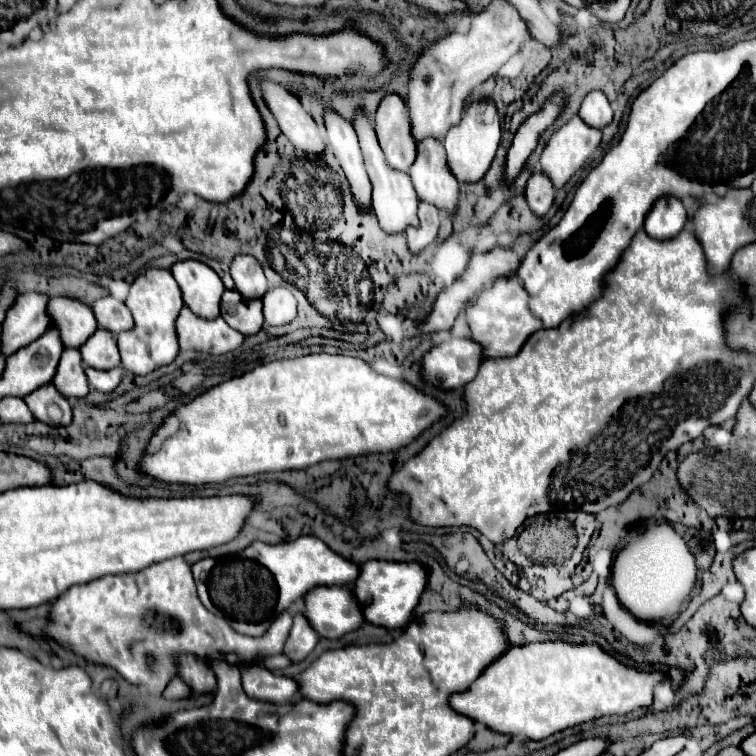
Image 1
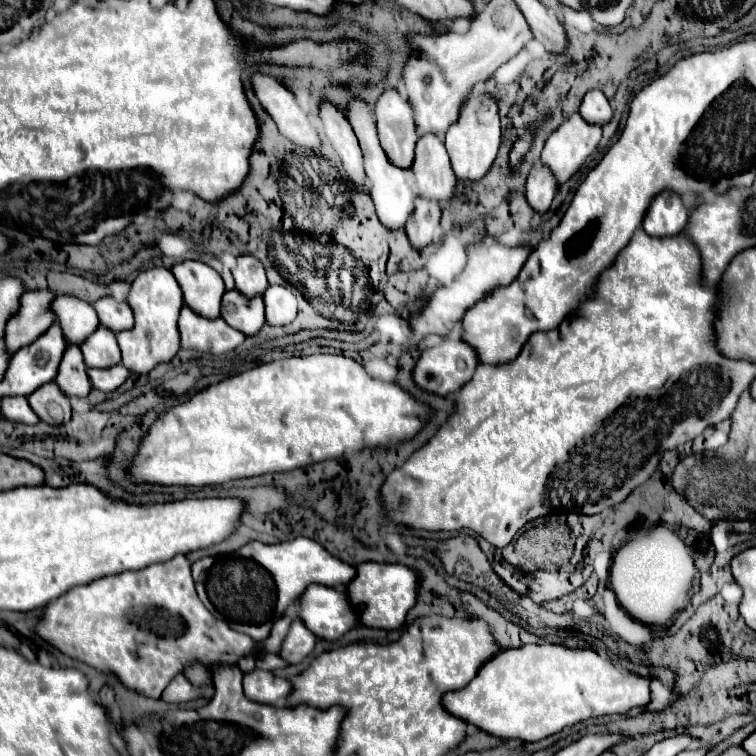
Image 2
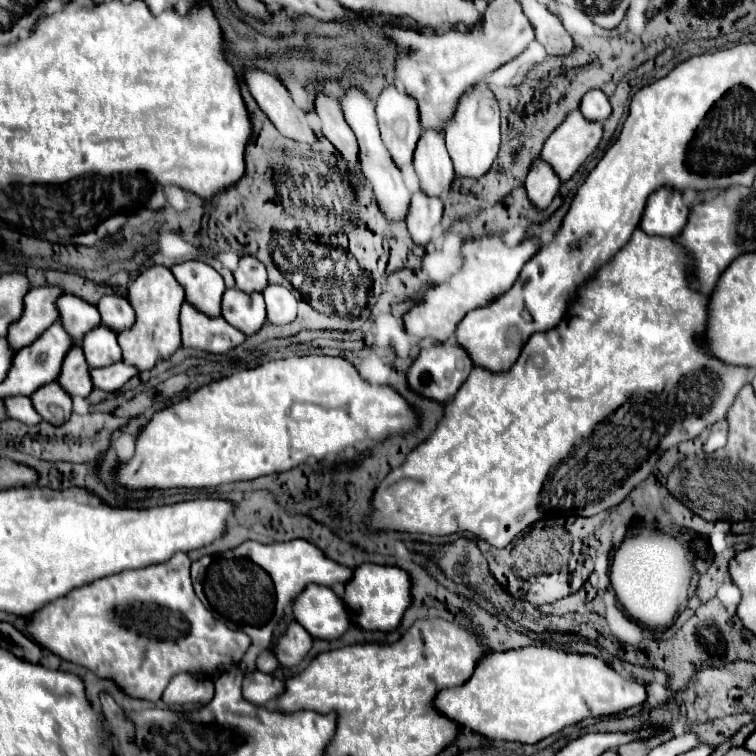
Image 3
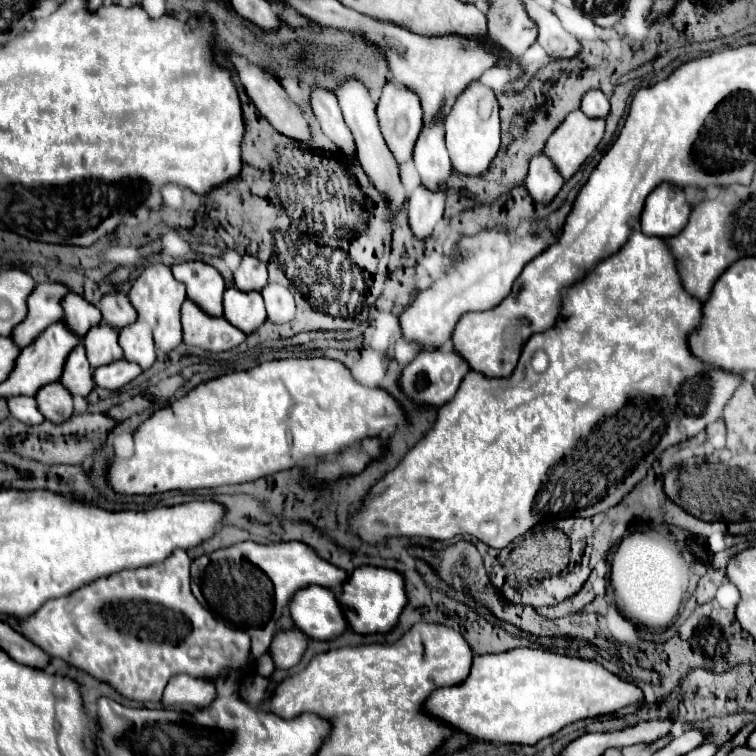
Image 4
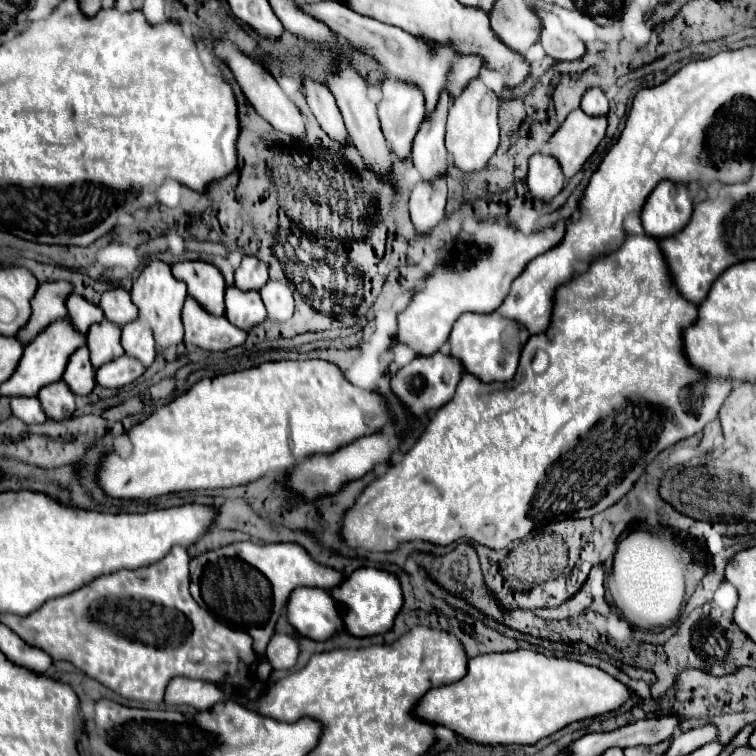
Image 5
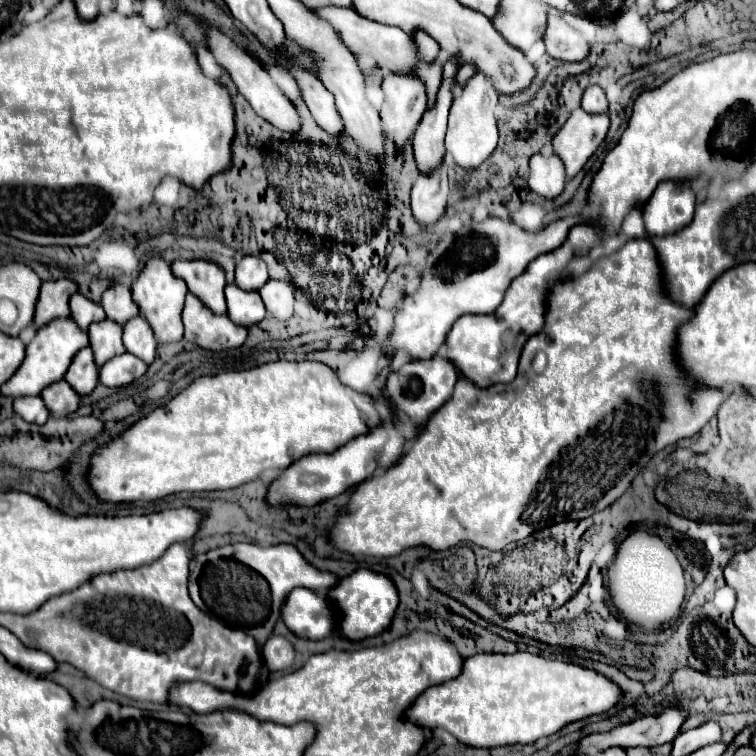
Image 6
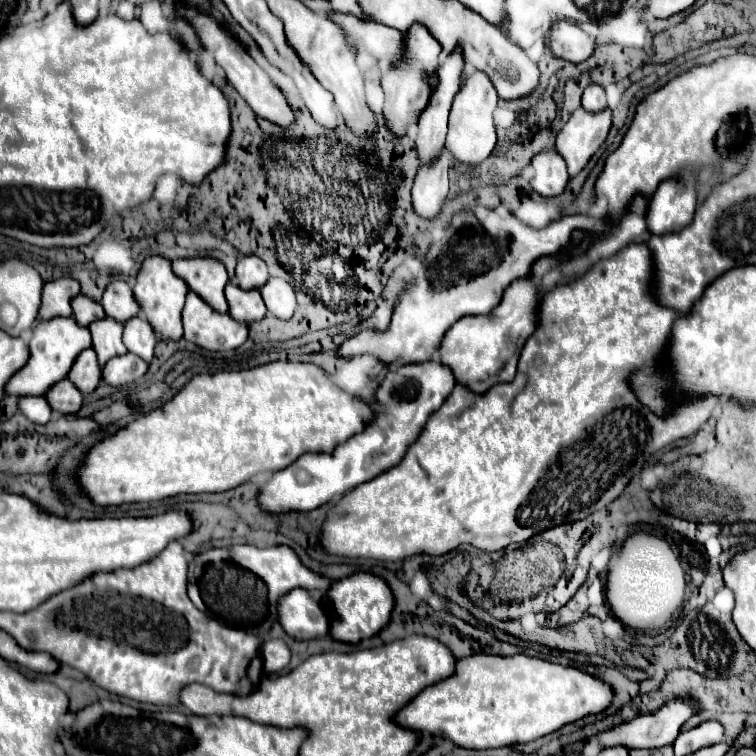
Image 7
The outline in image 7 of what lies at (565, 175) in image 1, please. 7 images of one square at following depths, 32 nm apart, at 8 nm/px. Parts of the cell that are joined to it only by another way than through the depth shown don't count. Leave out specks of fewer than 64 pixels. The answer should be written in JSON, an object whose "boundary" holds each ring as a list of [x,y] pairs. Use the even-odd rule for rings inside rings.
{"boundary":[[[578,108],[572,112],[570,120],[558,132],[554,144],[556,152],[560,152],[568,166],[570,178],[574,178],[588,164],[590,156],[606,140],[610,126],[612,126],[610,110],[592,114],[586,112],[584,108]]]}

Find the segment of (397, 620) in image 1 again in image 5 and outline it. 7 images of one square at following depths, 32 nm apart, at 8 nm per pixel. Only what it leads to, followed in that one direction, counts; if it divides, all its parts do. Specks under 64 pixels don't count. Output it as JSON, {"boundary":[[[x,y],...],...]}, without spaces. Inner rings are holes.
{"boundary":[[[376,568],[354,570],[342,582],[342,586],[332,590],[332,596],[336,598],[336,602],[340,606],[344,606],[344,604],[348,606],[348,612],[344,614],[344,624],[352,636],[374,636],[374,622],[366,618],[364,610],[376,610],[376,634],[384,634],[392,628],[392,624],[400,612],[400,604],[404,604],[398,576],[392,572],[386,572],[386,570],[376,570]],[[368,628],[370,628],[370,632],[368,632]]]}

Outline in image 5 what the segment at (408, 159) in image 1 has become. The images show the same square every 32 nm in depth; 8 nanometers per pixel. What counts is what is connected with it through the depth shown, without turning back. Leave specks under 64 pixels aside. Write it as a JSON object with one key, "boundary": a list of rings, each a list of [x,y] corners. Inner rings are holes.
{"boundary":[[[386,78],[386,82],[382,84],[382,102],[378,106],[378,118],[382,124],[382,132],[386,142],[390,144],[390,150],[396,154],[398,160],[408,160],[410,158],[410,150],[416,138],[416,132],[420,130],[420,124],[424,120],[424,98],[422,92],[412,86],[412,84],[404,84],[404,82],[396,82],[392,78]]]}

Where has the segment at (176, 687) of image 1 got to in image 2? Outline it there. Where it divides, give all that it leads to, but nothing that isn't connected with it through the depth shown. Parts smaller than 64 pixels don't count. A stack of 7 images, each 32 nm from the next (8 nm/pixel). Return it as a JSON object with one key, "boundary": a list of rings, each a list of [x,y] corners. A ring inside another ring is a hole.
{"boundary":[[[182,674],[174,676],[172,682],[166,686],[166,690],[162,694],[162,698],[166,702],[178,702],[178,704],[190,702],[190,700],[200,698],[200,696],[212,698],[212,688],[194,688]]]}

